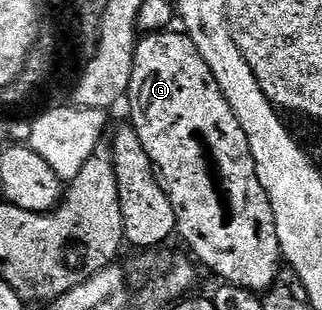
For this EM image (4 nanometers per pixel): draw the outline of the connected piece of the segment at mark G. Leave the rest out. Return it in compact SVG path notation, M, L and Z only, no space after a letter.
M167 29L139 38L128 88L129 122L166 188L176 213L177 234L182 234L193 258L219 275L222 283L265 293L283 262L268 193L256 177L248 137L216 85L212 69L204 65L190 38L176 32Z

